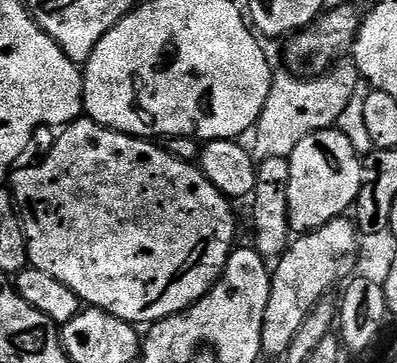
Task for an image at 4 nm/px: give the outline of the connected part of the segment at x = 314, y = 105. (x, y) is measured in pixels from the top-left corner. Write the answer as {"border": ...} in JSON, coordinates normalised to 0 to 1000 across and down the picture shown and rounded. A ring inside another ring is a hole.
{"border":[[[882,160],[856,165],[811,209],[768,215],[738,209],[720,193],[708,198],[688,207],[670,292],[660,292],[660,314],[645,328],[645,388],[630,397],[630,416],[647,444],[683,430],[728,433],[771,369],[854,344],[856,317],[884,292],[897,264],[897,226],[912,215],[894,168]]]}

